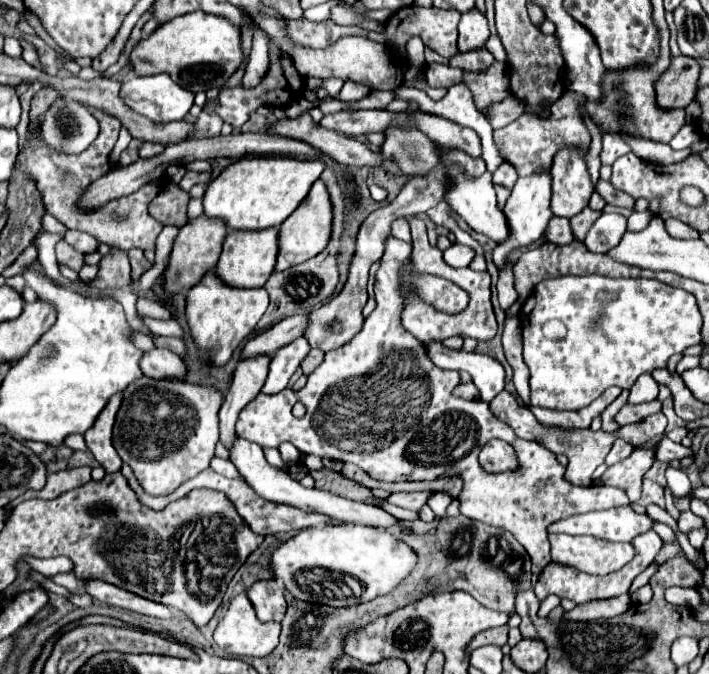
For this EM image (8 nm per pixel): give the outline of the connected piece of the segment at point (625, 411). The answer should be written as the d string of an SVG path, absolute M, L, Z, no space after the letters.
M653 400L653 402L645 402L645 404L625 404L617 416L613 418L619 426L627 426L627 424L635 424L635 422L641 422L643 418L647 418L649 414L655 414L661 410L661 402L659 400Z

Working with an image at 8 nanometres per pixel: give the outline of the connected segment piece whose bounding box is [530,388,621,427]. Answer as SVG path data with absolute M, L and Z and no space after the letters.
M607 388L593 404L577 411L551 410L547 408L531 406L530 410L536 413L544 426L589 426L595 416L599 416L617 396L621 394L621 388Z

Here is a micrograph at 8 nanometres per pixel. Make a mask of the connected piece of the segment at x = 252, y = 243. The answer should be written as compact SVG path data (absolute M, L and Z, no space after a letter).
M265 228L261 232L229 232L217 264L219 278L235 288L261 288L275 270L279 252L279 228Z

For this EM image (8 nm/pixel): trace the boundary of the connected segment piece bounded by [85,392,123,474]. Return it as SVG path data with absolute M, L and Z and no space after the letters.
M119 392L117 396L111 396L109 404L105 406L105 412L101 412L101 416L97 418L97 424L93 424L93 428L89 428L89 432L85 432L87 448L91 450L95 460L105 468L107 474L121 470L121 458L117 456L117 452L111 444L111 430L113 430L115 414L121 406L121 396L123 396L123 392Z

